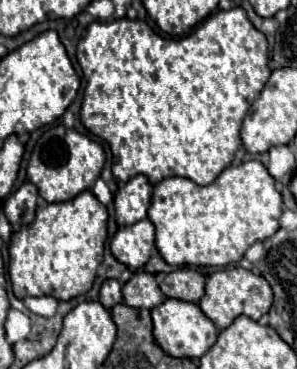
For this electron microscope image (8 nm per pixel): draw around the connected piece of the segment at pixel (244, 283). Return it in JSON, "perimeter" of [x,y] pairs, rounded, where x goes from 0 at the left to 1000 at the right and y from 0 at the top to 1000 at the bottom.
{"perimeter":[[[768,726],[768,732],[721,737],[700,753],[694,797],[680,802],[667,829],[747,894],[761,883],[774,883],[781,867],[815,851],[848,867],[875,867],[916,829],[916,786],[909,786],[902,764],[869,743],[822,732],[822,726]]]}

